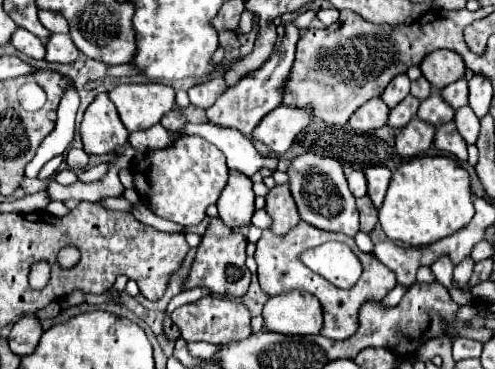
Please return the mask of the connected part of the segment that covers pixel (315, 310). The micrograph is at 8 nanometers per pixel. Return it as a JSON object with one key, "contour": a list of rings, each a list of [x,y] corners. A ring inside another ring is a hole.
{"contour":[[[290,290],[272,296],[264,306],[264,328],[280,334],[320,334],[322,306],[314,294]]]}

